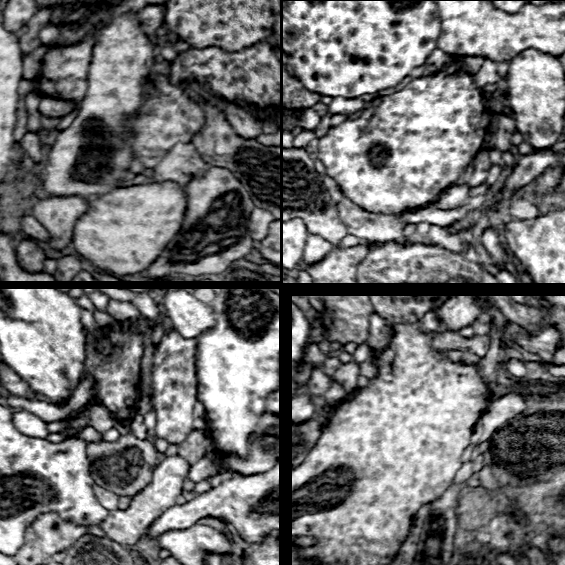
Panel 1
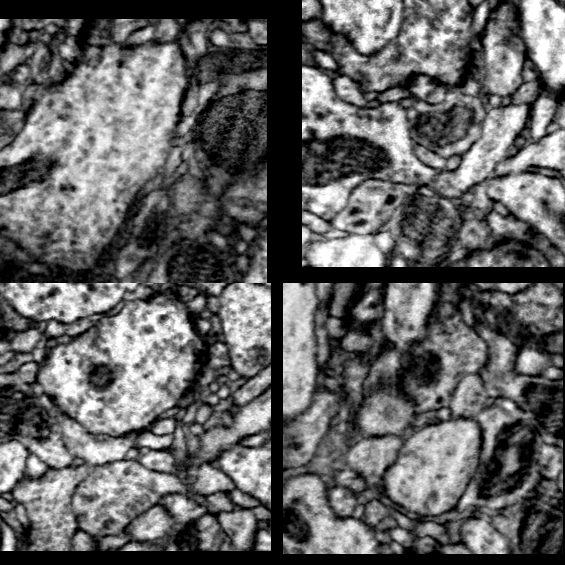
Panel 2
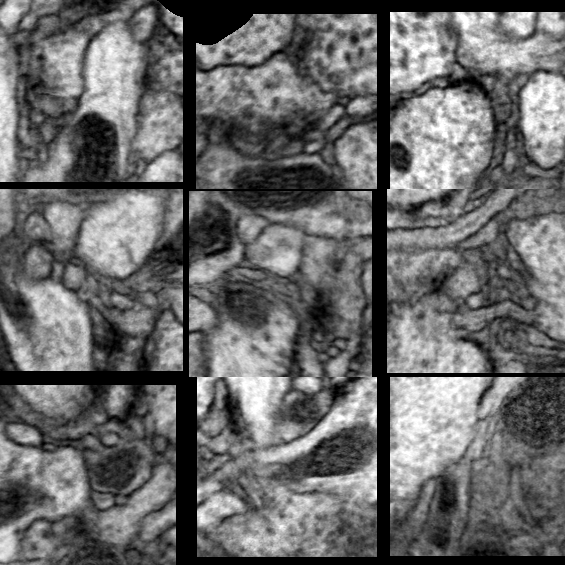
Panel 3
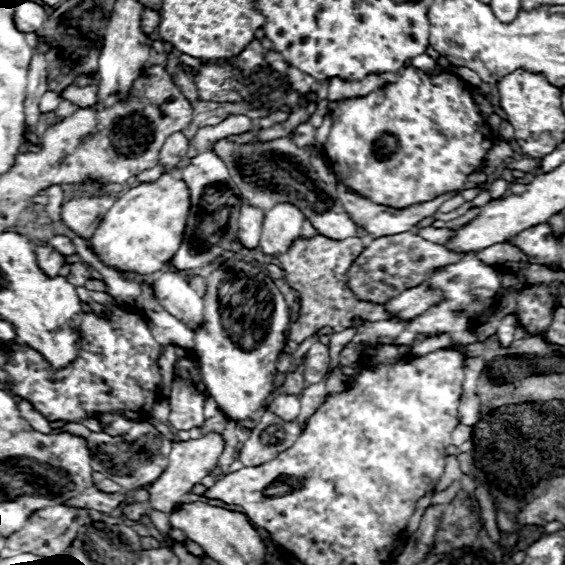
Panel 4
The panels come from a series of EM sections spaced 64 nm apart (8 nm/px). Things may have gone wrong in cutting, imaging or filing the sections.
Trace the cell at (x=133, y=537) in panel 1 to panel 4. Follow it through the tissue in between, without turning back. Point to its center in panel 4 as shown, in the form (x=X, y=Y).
(x=192, y=461)

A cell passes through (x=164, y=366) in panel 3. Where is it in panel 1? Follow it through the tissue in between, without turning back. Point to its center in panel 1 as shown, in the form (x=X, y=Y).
(x=174, y=392)

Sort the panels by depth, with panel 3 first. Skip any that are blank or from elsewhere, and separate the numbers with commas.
3, 1, 2, 4

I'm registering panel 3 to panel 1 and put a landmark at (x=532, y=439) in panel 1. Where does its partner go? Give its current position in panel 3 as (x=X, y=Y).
(x=540, y=413)

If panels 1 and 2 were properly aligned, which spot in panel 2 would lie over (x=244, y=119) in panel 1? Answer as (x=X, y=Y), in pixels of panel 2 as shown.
(x=530, y=355)

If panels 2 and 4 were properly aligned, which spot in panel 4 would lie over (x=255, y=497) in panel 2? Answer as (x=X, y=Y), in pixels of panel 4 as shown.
(x=546, y=271)

